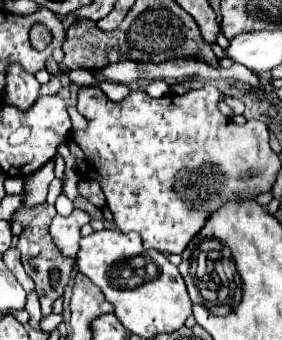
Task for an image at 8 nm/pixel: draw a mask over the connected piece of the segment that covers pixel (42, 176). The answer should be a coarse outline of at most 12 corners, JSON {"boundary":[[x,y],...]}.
{"boundary":[[53,161],[25,177],[25,201],[33,207],[45,203],[53,181]]}

